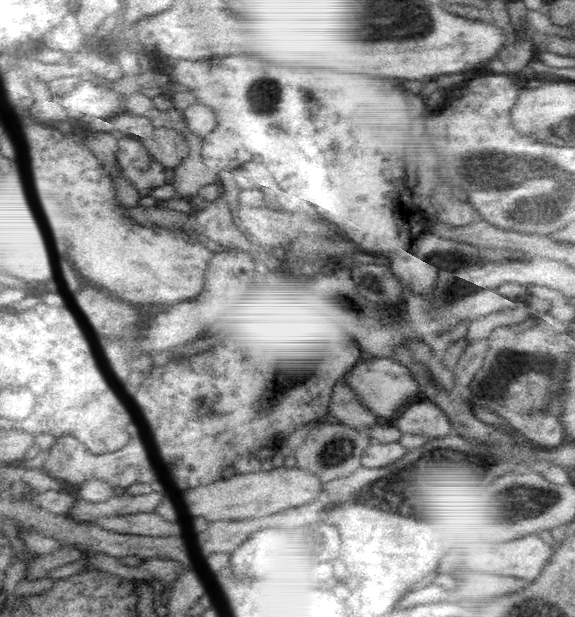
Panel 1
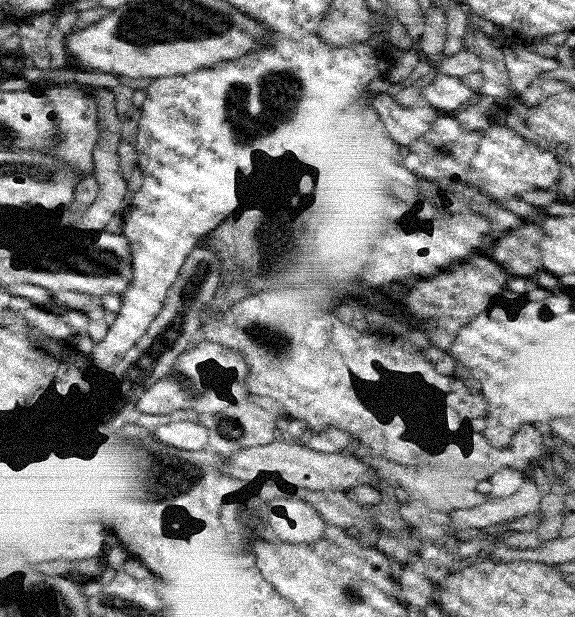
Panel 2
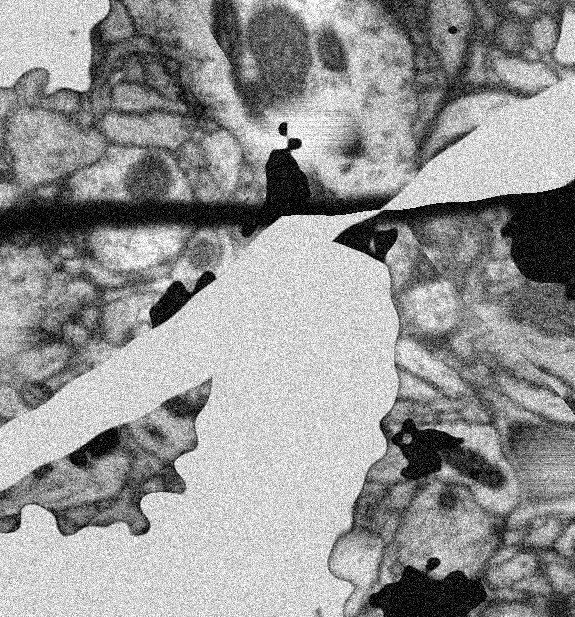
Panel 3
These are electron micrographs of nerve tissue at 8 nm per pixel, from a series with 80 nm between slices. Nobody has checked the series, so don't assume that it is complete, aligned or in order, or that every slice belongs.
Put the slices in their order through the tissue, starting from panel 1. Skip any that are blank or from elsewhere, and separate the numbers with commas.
1, 2, 3

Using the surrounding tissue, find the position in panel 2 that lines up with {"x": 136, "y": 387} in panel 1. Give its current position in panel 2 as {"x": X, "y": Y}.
{"x": 432, "y": 369}

